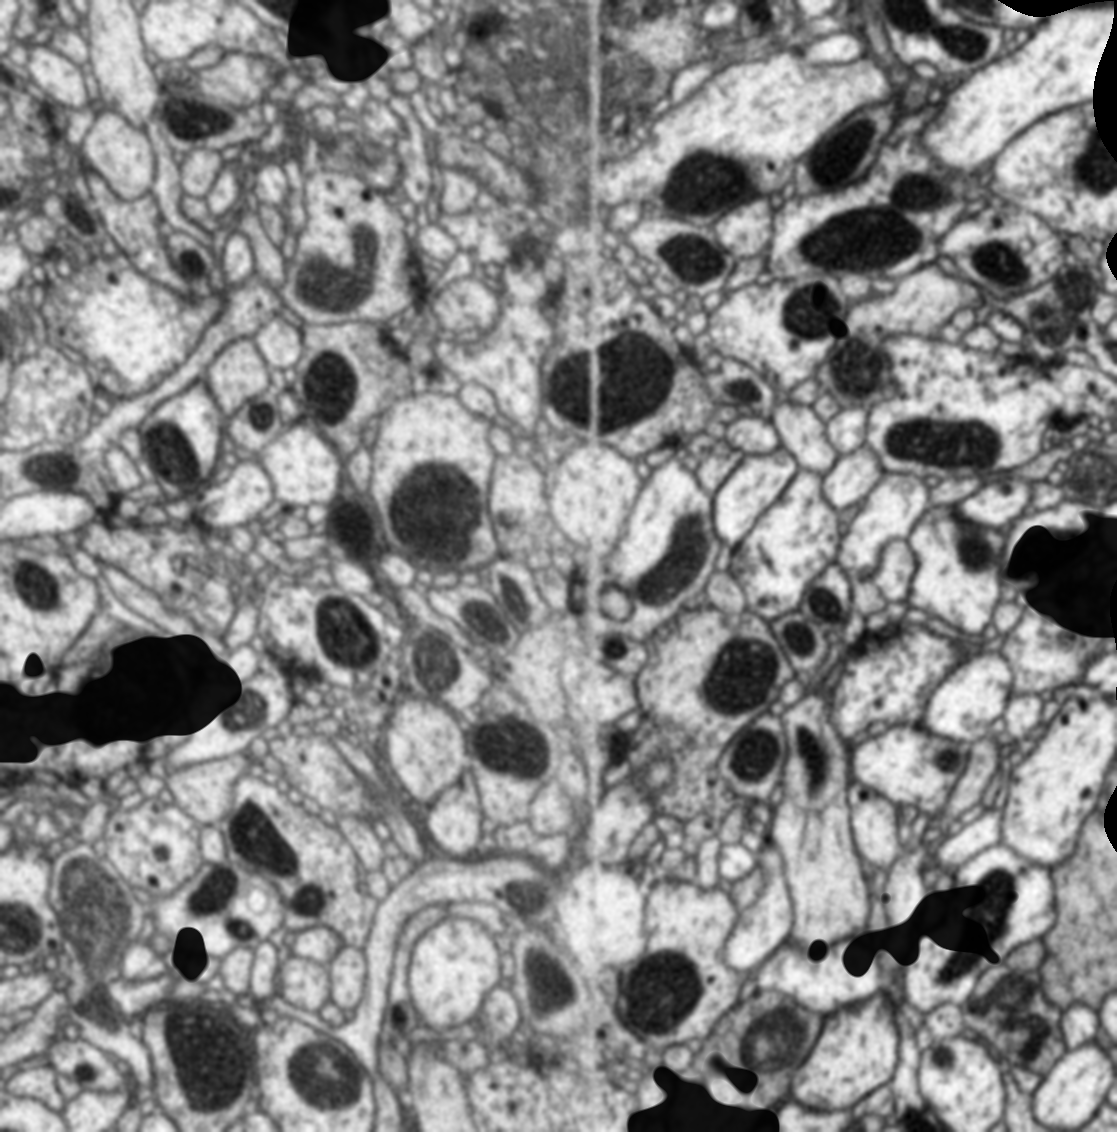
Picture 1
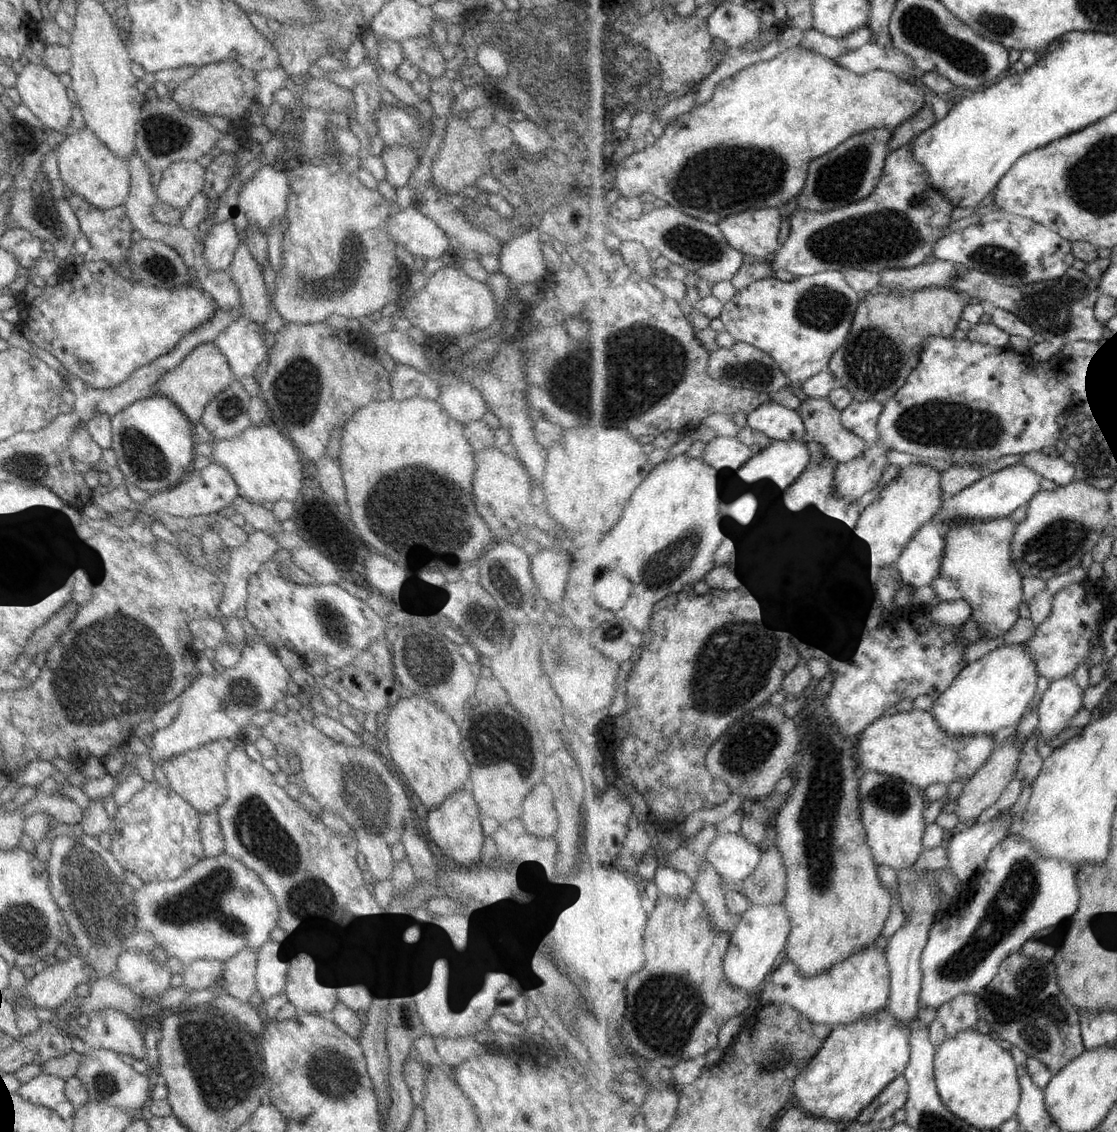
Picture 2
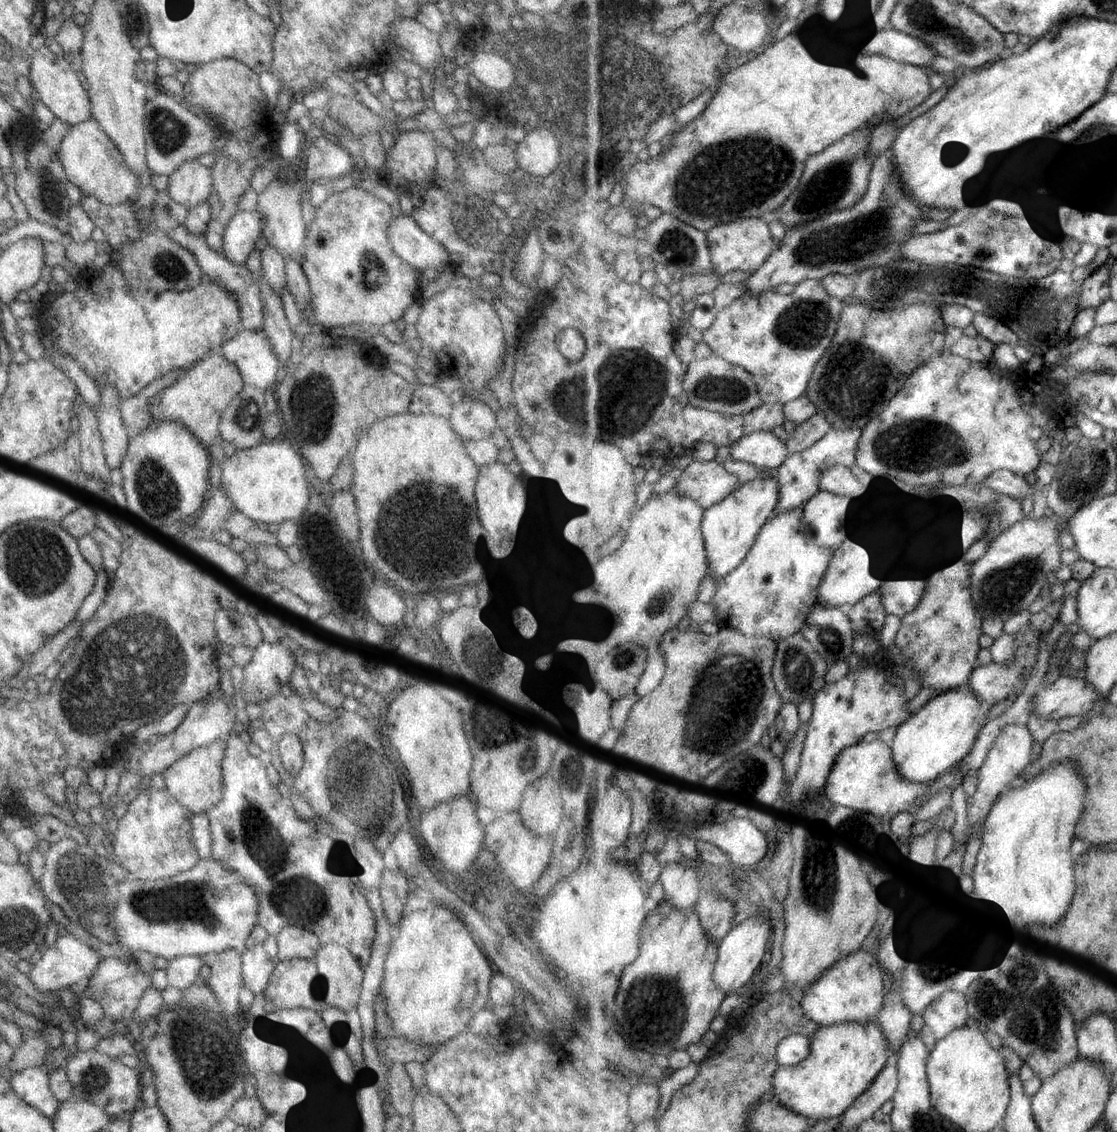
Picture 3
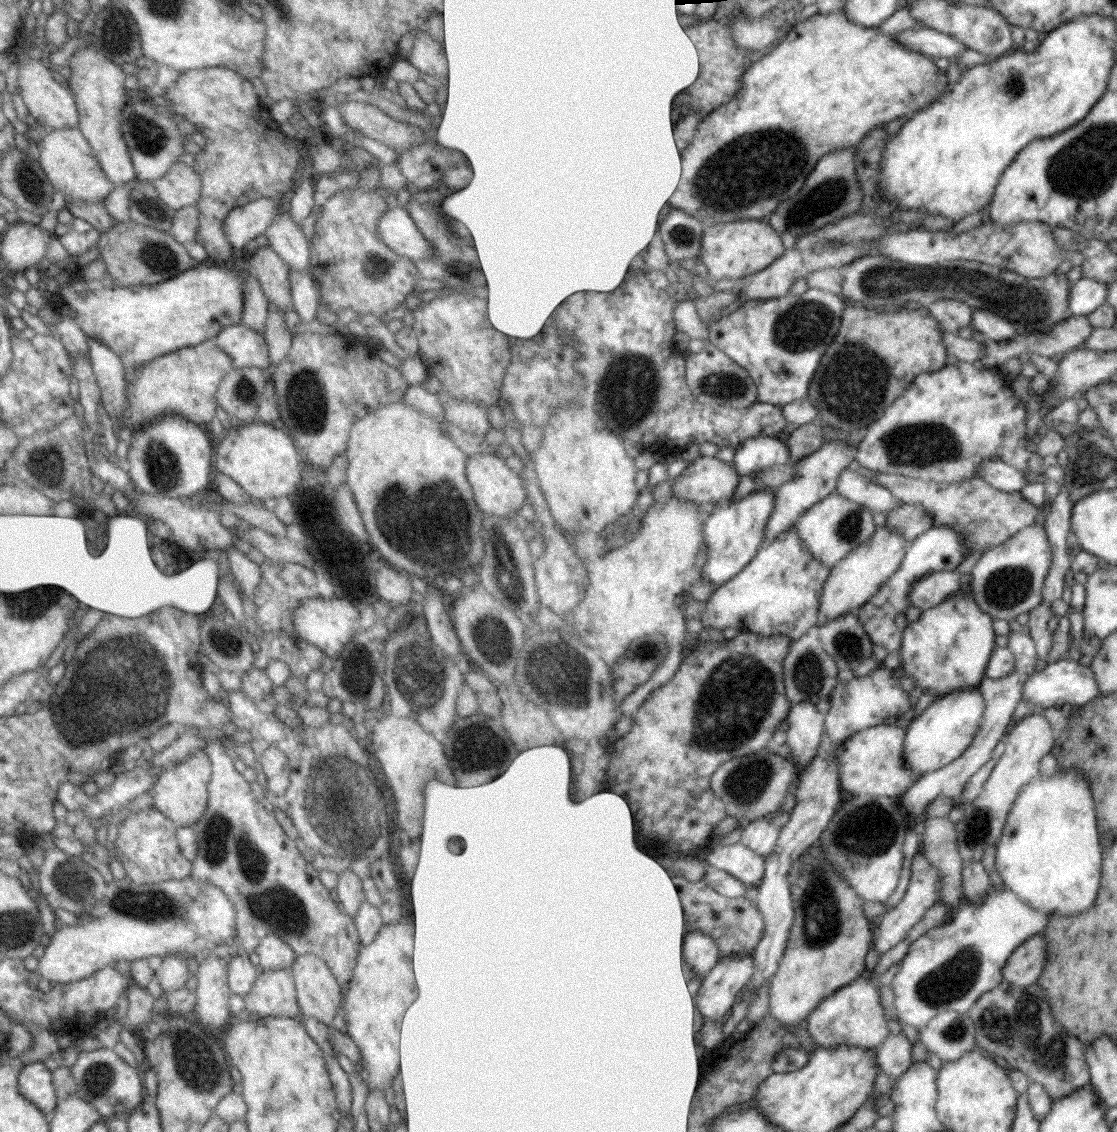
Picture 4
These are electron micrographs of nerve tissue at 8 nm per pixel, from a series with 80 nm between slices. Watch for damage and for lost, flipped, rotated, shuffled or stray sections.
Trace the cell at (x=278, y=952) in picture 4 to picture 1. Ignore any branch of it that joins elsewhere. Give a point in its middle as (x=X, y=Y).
(x=319, y=944)

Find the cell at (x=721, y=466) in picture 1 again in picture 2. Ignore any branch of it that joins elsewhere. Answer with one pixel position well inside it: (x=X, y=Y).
(x=728, y=454)

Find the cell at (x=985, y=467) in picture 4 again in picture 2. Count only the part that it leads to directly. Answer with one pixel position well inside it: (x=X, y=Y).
(x=1053, y=468)

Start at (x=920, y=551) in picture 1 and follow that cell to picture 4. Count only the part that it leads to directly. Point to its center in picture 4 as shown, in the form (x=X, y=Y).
(x=946, y=650)

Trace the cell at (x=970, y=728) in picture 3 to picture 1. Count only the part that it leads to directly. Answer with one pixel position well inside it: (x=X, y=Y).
(x=976, y=696)

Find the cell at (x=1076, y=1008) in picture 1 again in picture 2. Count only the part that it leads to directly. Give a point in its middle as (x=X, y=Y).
(x=1104, y=1029)

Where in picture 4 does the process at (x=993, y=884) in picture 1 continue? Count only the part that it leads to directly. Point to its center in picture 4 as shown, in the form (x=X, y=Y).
(x=948, y=970)

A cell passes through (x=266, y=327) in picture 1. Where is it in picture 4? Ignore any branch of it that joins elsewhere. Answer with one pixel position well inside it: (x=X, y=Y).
(x=245, y=347)

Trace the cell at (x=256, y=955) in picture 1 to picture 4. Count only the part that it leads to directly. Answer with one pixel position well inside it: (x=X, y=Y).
(x=240, y=976)

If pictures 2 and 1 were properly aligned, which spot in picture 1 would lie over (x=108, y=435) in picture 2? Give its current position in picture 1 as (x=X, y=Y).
(x=135, y=441)

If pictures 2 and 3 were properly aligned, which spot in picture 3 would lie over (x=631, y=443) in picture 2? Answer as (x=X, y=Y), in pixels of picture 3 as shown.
(x=621, y=464)

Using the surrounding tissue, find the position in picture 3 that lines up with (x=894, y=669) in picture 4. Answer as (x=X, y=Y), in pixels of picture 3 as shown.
(x=878, y=680)

